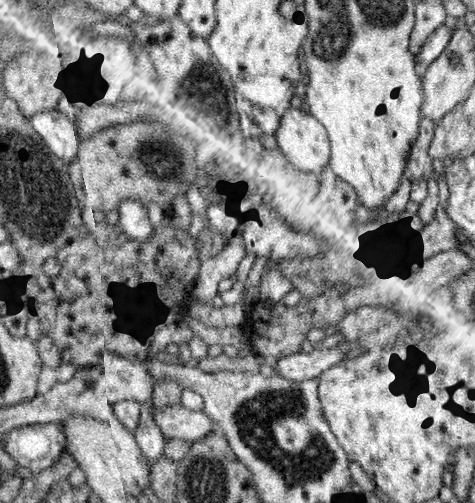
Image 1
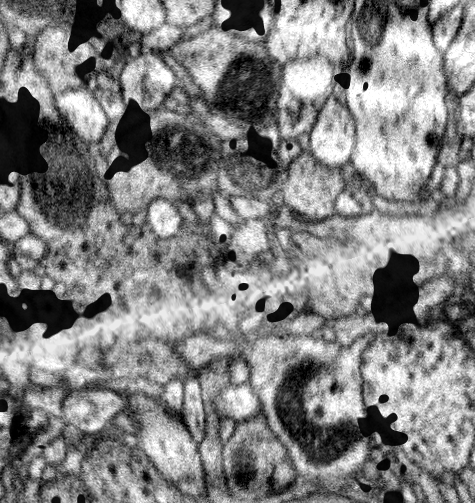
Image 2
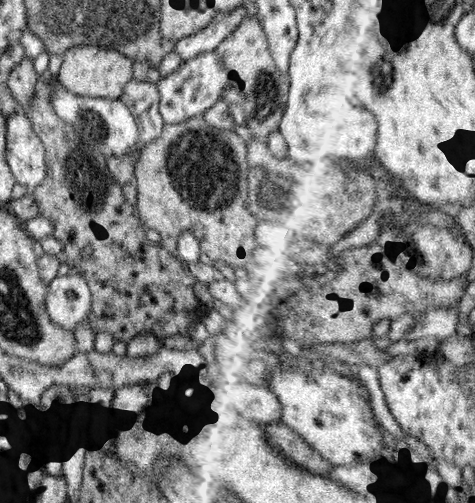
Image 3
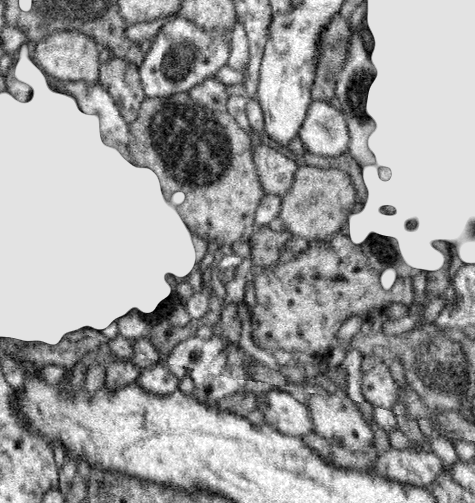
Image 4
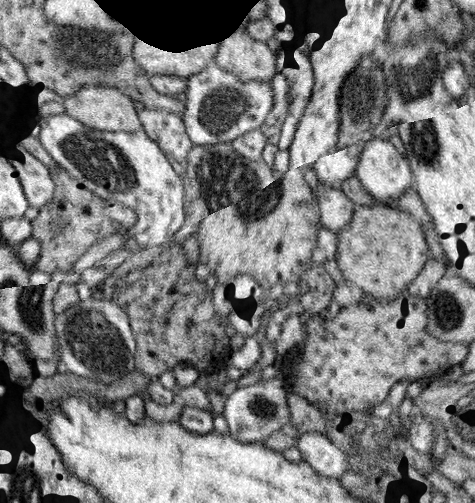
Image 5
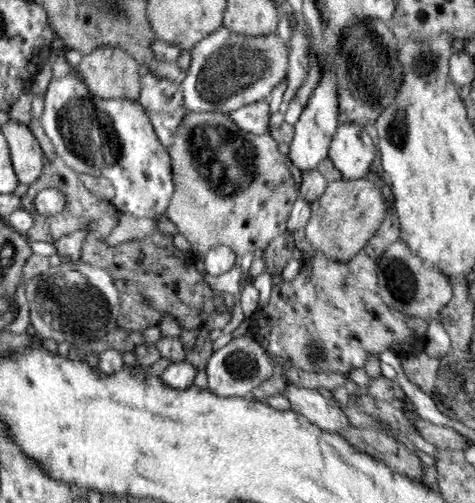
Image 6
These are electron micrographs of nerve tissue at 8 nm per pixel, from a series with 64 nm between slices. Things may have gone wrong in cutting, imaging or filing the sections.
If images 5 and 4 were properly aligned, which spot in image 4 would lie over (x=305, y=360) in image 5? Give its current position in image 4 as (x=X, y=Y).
(x=250, y=313)

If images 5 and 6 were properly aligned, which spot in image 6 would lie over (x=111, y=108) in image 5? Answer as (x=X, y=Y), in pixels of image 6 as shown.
(x=115, y=73)

